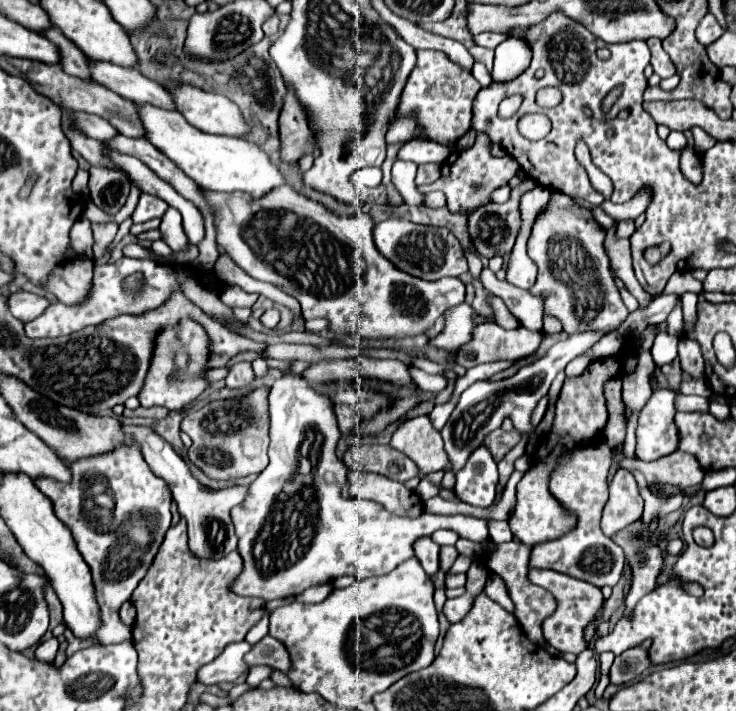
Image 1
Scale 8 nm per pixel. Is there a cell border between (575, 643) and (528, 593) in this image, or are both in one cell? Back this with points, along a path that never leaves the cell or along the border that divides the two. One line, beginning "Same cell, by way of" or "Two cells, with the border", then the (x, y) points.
Two cells, with the border (529, 569), (528, 580), (536, 586), (549, 590), (557, 600), (556, 611), (552, 614), (552, 617), (544, 620), (542, 624), (543, 635), (547, 645)

